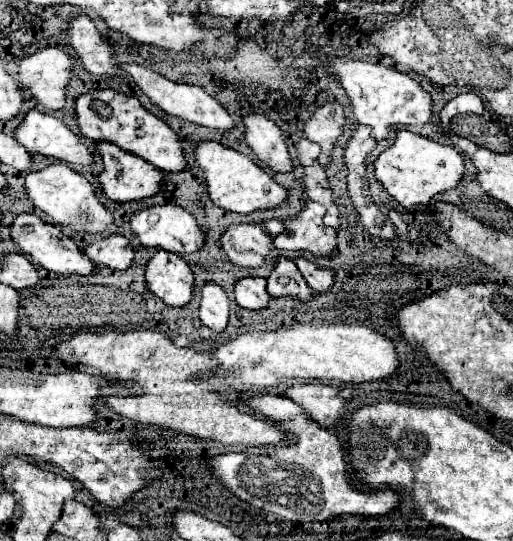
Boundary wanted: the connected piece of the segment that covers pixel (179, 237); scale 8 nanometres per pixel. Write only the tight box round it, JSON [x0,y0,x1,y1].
[128,203,204,253]

